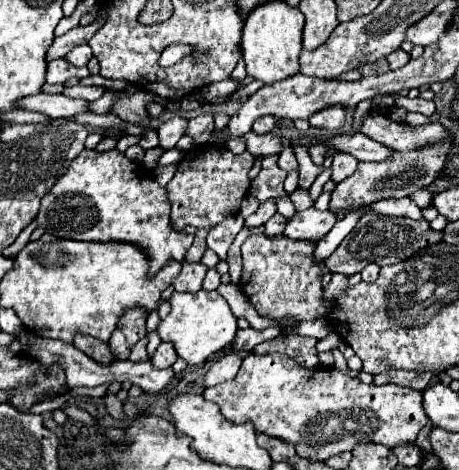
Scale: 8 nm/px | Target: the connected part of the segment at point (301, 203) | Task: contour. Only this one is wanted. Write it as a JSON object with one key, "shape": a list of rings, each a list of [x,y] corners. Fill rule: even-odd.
{"shape":[[[297,188],[291,194],[291,202],[295,204],[297,210],[305,210],[305,208],[311,208],[313,206],[313,198],[311,198],[309,190],[305,190],[305,188]]]}

